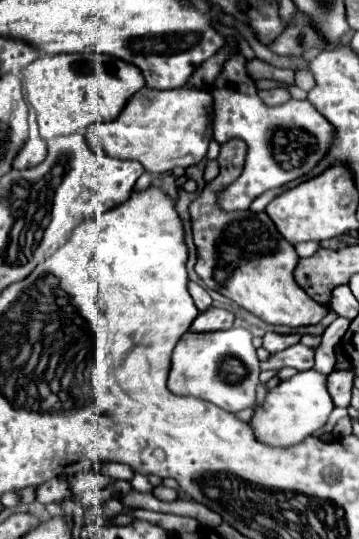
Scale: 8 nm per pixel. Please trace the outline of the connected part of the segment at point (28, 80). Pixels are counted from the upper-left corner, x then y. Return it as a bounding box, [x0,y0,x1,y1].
[20,54,146,140]

